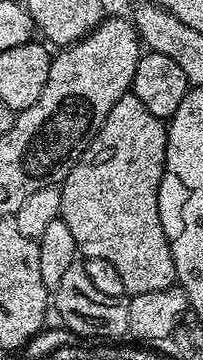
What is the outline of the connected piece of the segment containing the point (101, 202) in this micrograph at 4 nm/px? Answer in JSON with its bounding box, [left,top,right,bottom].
[59,92,176,295]

